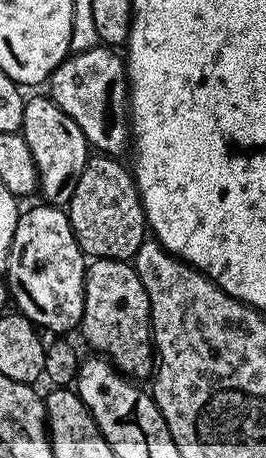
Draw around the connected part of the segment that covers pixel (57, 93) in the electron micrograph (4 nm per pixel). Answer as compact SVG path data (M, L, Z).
M95 47L67 56L50 74L48 82L50 100L56 102L60 111L64 111L64 115L74 120L80 131L84 131L87 146L94 148L95 145L94 149L103 155L118 155L118 152L128 145L128 78L123 58L114 53L117 52L110 47Z

